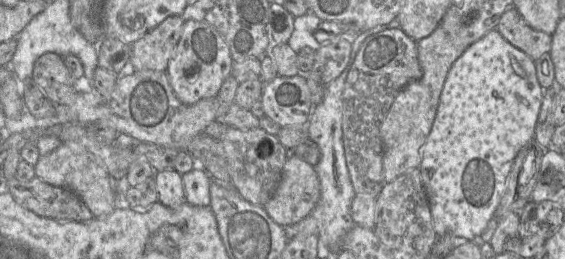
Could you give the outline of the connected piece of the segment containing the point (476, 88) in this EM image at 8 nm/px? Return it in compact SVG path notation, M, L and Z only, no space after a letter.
M497 29L489 31L481 39L471 44L453 63L444 83L436 117L423 148L422 161L418 167L429 200L434 230L438 237L451 234L460 240L480 241L480 236L489 227L492 221L494 221L495 212L506 190L508 177L515 157L532 139L535 139L535 126L543 97L544 89L537 79L535 61L526 53L509 43Z

